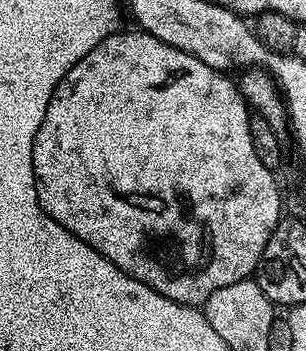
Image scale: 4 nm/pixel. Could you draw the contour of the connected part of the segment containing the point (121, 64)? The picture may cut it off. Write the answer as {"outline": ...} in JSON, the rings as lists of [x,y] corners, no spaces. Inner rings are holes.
{"outline":[[[132,29],[133,31],[118,30],[116,33],[109,35],[103,41],[99,41],[99,45],[95,45],[95,49],[91,49],[91,53],[87,53],[87,57],[83,57],[75,65],[71,65],[71,69],[59,81],[59,85],[53,91],[51,101],[47,105],[47,113],[43,117],[43,121],[39,125],[39,133],[35,133],[35,145],[33,146],[33,175],[37,178],[37,196],[41,202],[41,208],[49,214],[59,225],[66,227],[75,237],[79,237],[79,241],[83,241],[87,245],[91,245],[91,249],[95,249],[103,257],[107,257],[107,261],[111,261],[123,273],[127,273],[131,277],[135,277],[135,281],[139,281],[143,285],[147,285],[151,289],[155,289],[155,293],[159,293],[163,297],[167,297],[176,303],[182,303],[188,307],[200,308],[209,300],[211,293],[215,293],[215,289],[223,289],[226,285],[235,285],[235,281],[243,281],[250,278],[258,270],[261,258],[263,257],[263,249],[267,249],[267,241],[271,241],[271,233],[275,233],[277,224],[283,218],[281,212],[281,191],[277,188],[277,175],[267,169],[267,165],[262,165],[259,157],[255,157],[255,148],[251,145],[251,129],[249,128],[250,108],[247,106],[245,98],[240,93],[238,84],[233,83],[228,74],[218,73],[213,68],[203,65],[203,61],[199,61],[195,57],[191,57],[191,53],[183,53],[179,49],[175,49],[171,45],[167,45],[163,41],[159,41],[154,35],[150,35],[147,31],[140,29]]]}

